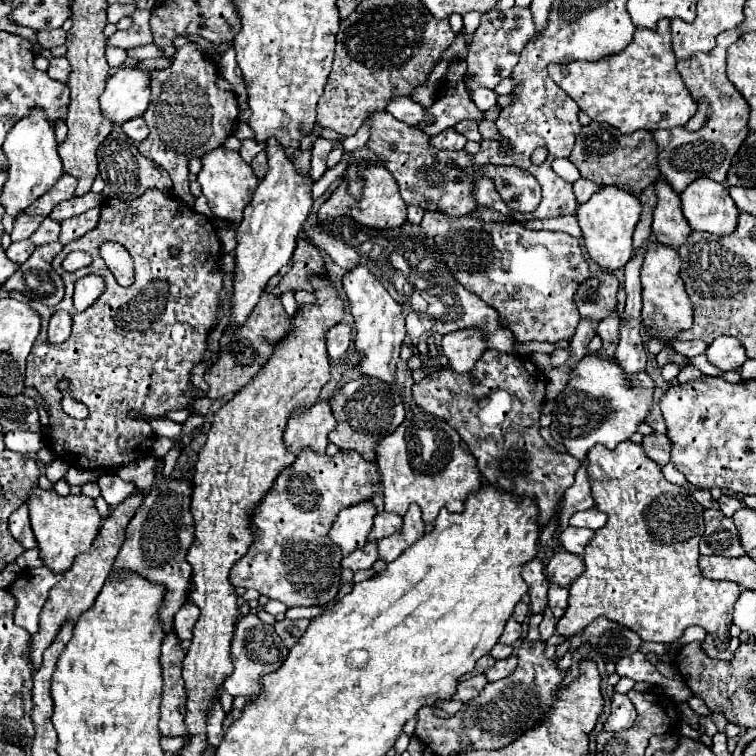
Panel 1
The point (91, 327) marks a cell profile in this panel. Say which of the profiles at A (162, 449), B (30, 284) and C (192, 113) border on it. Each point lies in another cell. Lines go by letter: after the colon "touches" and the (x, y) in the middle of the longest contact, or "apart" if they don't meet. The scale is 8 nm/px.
A: touches (152, 444)
B: touches (61, 280)
C: touches (181, 201)

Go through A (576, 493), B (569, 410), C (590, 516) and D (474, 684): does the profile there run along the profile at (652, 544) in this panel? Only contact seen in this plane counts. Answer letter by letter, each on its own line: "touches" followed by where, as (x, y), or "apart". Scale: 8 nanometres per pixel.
A: touches (591, 483)
B: touches (604, 447)
C: touches (605, 514)
D: apart

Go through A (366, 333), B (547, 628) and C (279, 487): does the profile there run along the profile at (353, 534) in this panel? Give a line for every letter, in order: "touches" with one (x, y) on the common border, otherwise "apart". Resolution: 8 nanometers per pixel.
A: apart
B: apart
C: touches (334, 522)

